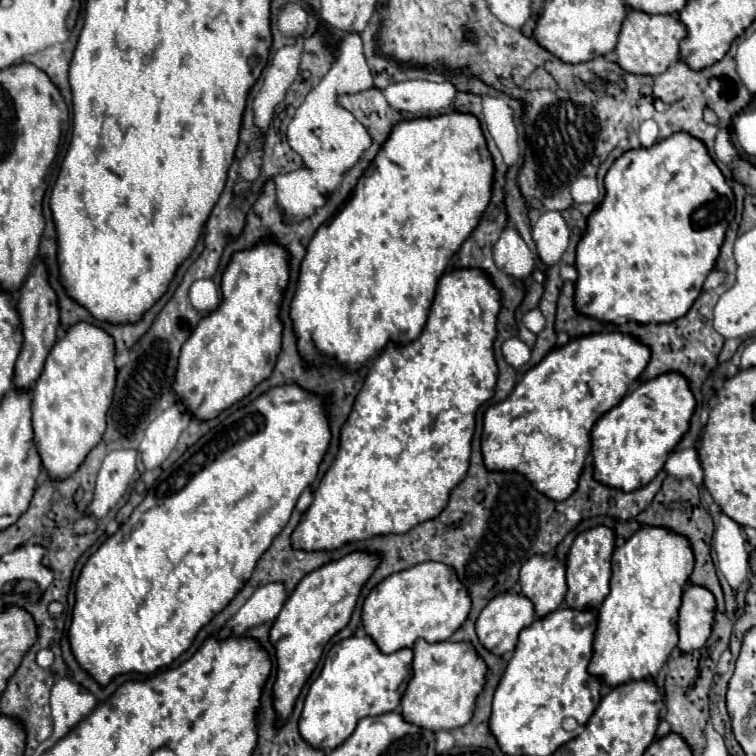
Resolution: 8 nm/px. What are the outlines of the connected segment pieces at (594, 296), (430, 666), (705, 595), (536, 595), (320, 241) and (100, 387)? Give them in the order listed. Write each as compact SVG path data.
M685 131L673 133L671 137L663 139L661 143L657 141L651 147L639 147L639 149L629 149L625 151L607 171L605 175L605 199L603 203L589 215L587 219L587 231L583 235L583 239L577 245L577 273L579 279L575 283L575 309L583 315L595 317L599 321L609 321L609 323L625 323L625 321L637 321L637 323L667 323L667 321L675 321L679 317L683 317L693 301L699 297L701 287L705 283L705 277L709 275L709 271L715 267L715 261L719 257L719 249L723 245L725 239L725 231L729 227L729 223L735 217L735 195L731 191L731 187L727 185L723 173L719 171L719 167L715 165L715 161L711 159L705 143L701 143L701 139L693 139L693 135L685 135Z
M417 639L413 653L413 677L401 699L405 721L431 731L455 729L469 723L473 719L473 699L477 699L487 679L487 665L475 647L465 641L427 643L425 639Z
M687 585L683 591L683 603L679 609L679 649L683 653L701 649L711 635L713 627L713 611L717 603L711 591L705 587Z
M533 555L521 567L521 593L535 605L537 617L559 609L565 601L565 565L557 557Z
M453 111L453 113L437 115L437 117L431 117L431 119L407 119L407 121L397 123L397 127L393 127L393 131L389 133L389 139L383 143L381 151L373 159L373 163L365 169L365 173L357 181L357 187L353 189L351 199L343 205L343 209L327 225L323 223L317 229L317 235L311 239L311 243L307 247L307 255L305 255L305 259L301 263L301 275L299 275L297 291L295 291L295 297L293 297L293 303L291 303L291 319L293 319L293 325L295 325L297 339L301 341L303 335L309 335L313 339L315 347L321 353L325 353L329 357L335 357L341 365L345 365L351 371L363 367L365 361L371 355L383 351L389 341L405 345L407 341L417 339L417 335L425 327L425 319L429 315L439 277L443 275L443 271L447 269L451 257L459 251L463 241L477 227L477 223L481 221L483 211L489 205L491 189L493 189L493 173L495 173L493 159L491 159L491 155L487 151L485 137L483 137L479 119L475 115Z
M79 321L53 345L41 379L31 389L33 429L43 467L53 479L65 479L101 441L105 415L115 389L115 341L97 325Z

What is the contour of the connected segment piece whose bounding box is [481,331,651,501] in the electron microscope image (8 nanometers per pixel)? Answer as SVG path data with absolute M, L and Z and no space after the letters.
M619 331L581 335L563 347L551 349L535 367L523 375L523 379L505 401L487 409L481 437L485 465L491 471L519 471L537 487L537 491L549 499L567 499L577 489L577 479L591 451L591 429L595 421L625 397L629 387L647 367L649 357L651 351L645 343L629 333Z

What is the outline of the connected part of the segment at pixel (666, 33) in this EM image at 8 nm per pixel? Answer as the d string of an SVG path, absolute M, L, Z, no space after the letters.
M631 9L623 21L619 43L617 43L617 63L637 75L659 75L679 61L679 43L687 37L685 25L677 15L651 15Z

